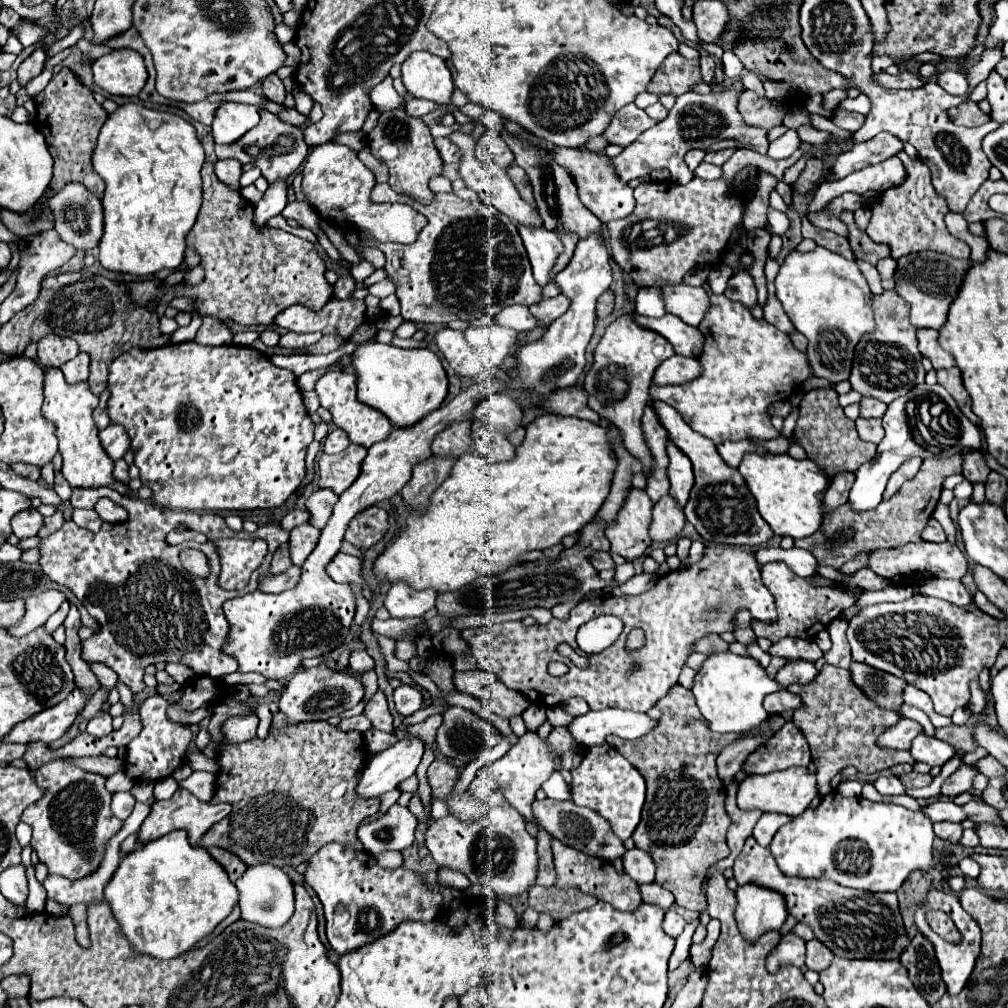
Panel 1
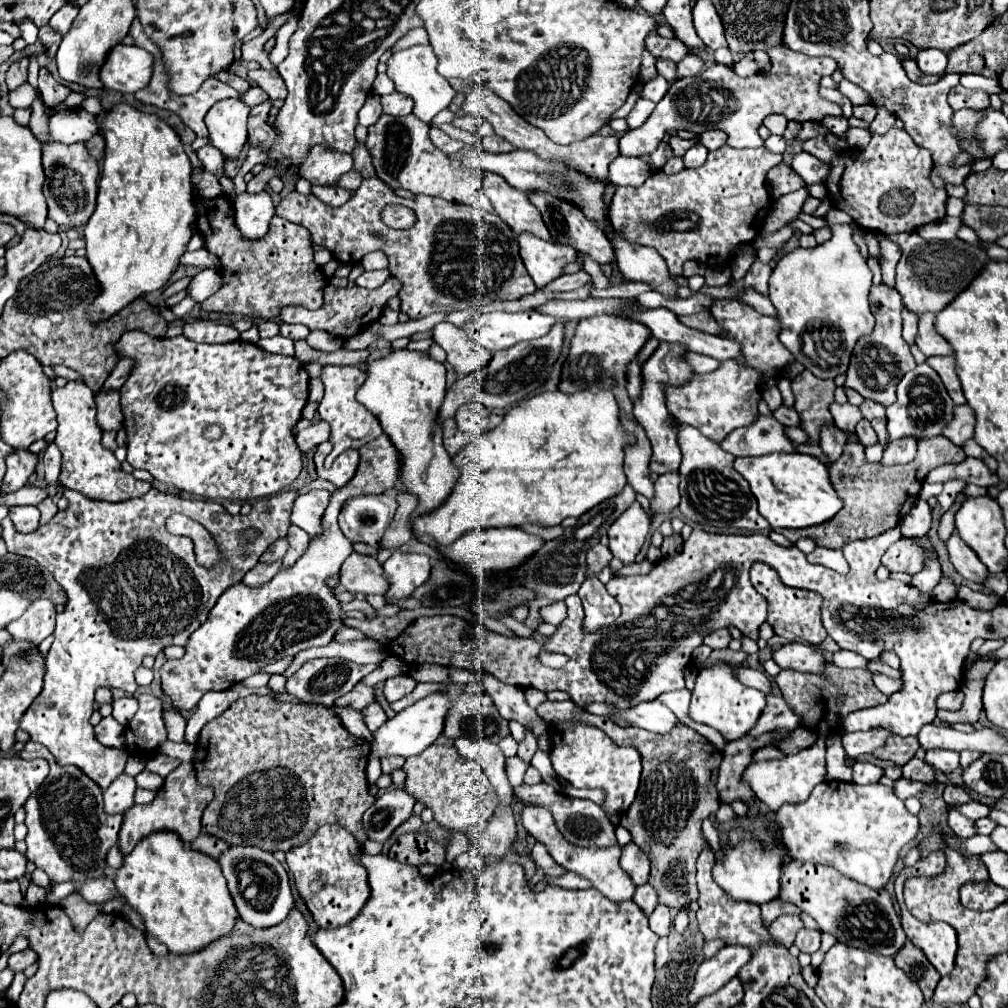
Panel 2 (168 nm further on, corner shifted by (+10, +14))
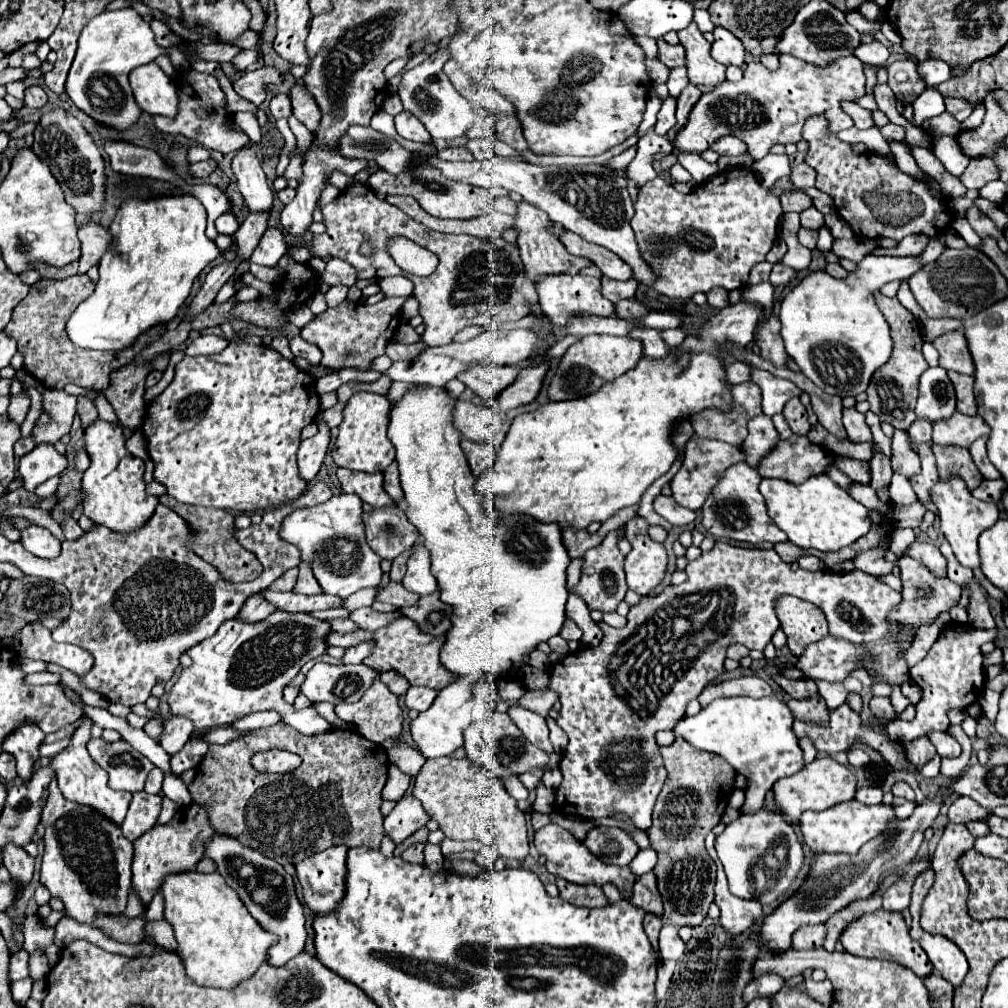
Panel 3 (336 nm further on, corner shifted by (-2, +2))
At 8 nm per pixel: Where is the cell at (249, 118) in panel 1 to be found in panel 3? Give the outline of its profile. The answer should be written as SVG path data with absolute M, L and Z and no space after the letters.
M246 144L236 152L232 160L232 170L236 174L236 186L244 196L244 204L250 214L270 214L274 208L274 192L268 186L266 174L254 154L254 144Z

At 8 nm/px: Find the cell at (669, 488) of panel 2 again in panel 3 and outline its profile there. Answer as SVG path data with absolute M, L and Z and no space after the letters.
M692 436L686 442L684 448L684 460L680 470L676 472L674 480L670 482L672 486L672 496L674 500L690 510L700 510L700 506L704 504L704 498L708 498L708 494L712 492L712 486L720 480L720 476L724 474L724 470L728 470L728 466L746 460L744 448L742 446L732 446L732 444L724 444L718 440L708 440L708 438L698 438Z

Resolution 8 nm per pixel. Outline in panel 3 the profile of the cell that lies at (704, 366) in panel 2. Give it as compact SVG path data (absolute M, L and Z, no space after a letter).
M732 362L728 366L728 380L730 384L742 384L742 382L748 382L750 380L750 368L742 362Z

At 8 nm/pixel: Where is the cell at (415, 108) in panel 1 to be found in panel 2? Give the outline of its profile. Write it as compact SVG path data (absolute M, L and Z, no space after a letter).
M392 92L388 96L382 96L382 108L386 114L392 116L406 116L412 112L412 100L406 94Z

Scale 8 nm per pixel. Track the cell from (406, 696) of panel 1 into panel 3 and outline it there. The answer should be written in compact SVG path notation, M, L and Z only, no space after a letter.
M410 686L410 690L406 692L406 706L408 708L416 708L420 712L428 710L436 698L436 690L432 688L424 688L424 686Z

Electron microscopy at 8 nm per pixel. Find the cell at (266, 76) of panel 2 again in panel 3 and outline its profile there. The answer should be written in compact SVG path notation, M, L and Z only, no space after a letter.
M298 82L292 90L290 90L290 100L292 100L292 112L294 116L310 130L316 132L318 124L320 124L320 108L316 106L316 100L312 98L312 94L304 88L302 82Z

